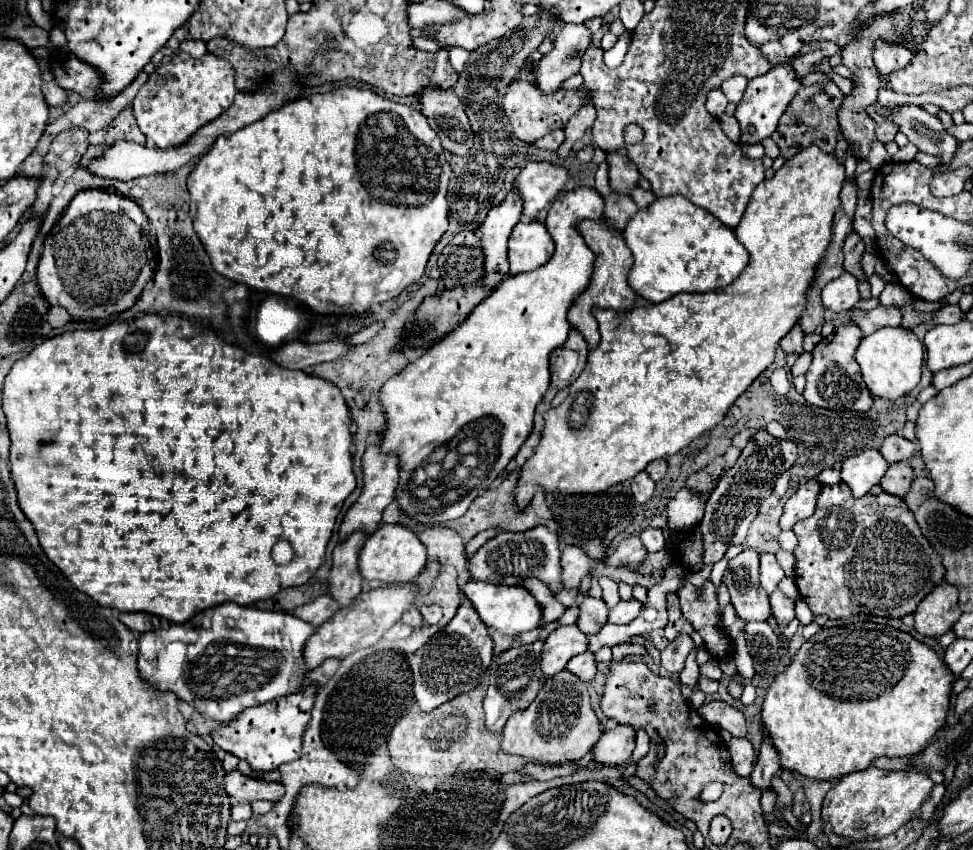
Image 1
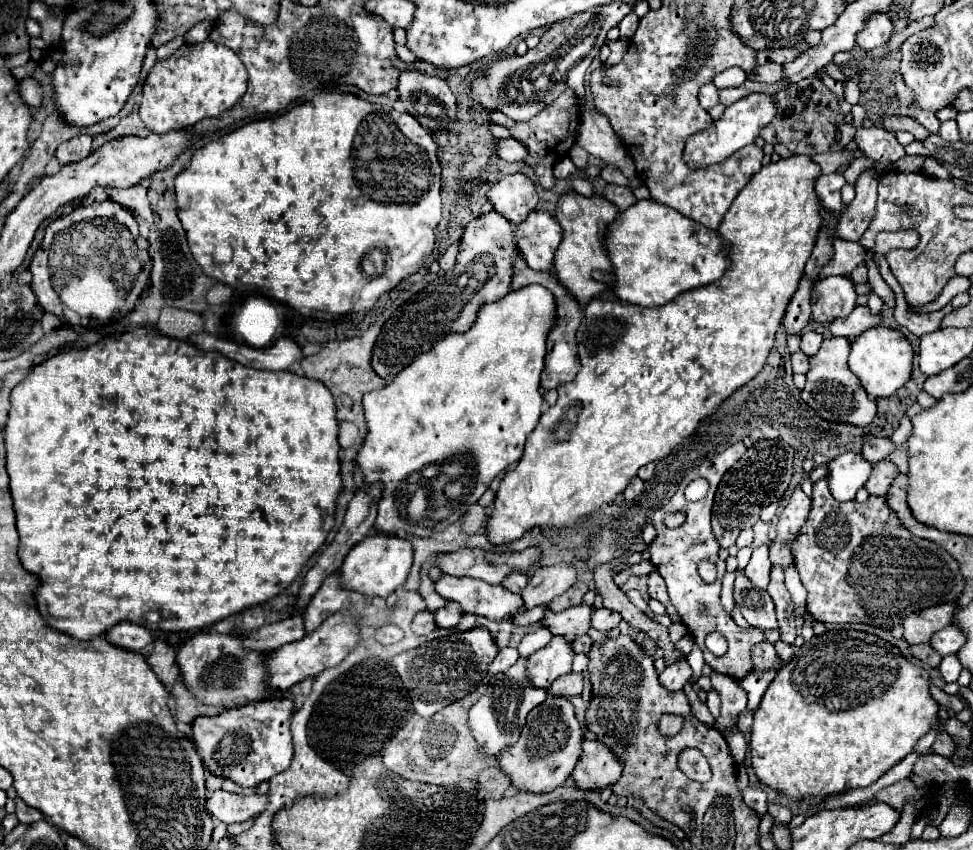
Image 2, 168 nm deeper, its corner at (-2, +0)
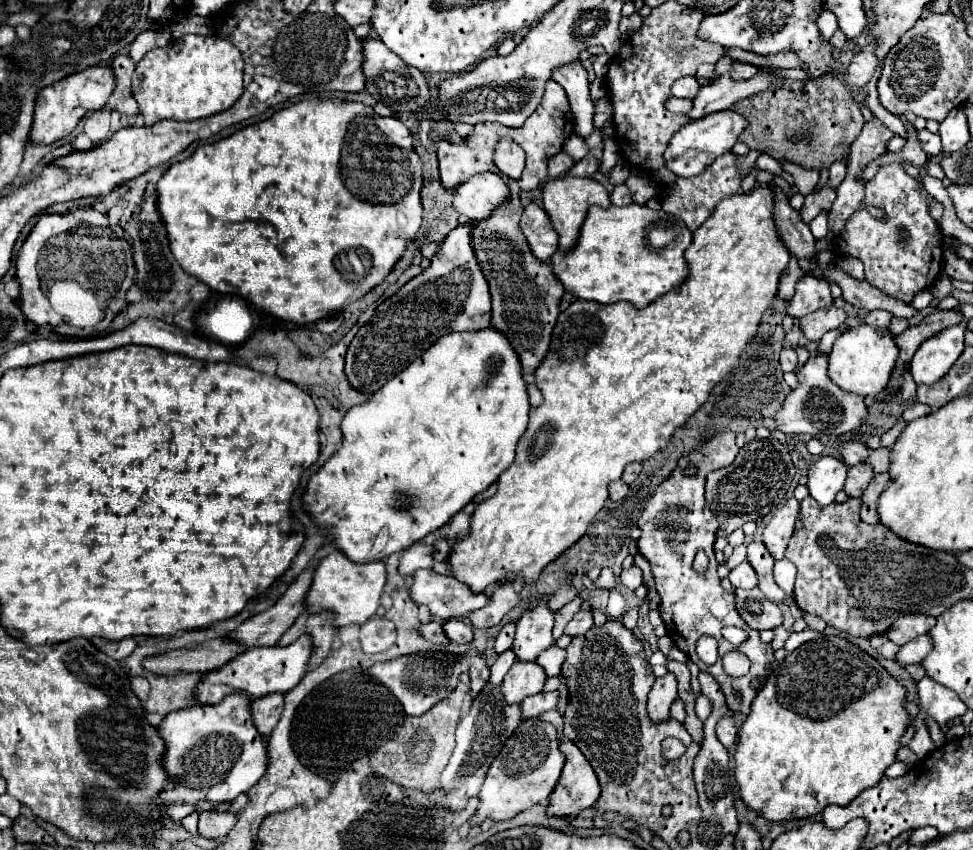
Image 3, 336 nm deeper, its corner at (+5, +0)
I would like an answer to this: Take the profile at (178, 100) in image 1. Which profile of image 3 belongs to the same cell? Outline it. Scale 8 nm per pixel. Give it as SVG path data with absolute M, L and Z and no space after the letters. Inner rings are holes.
M185 35L181 39L171 39L165 47L149 51L135 67L133 73L133 97L139 103L145 125L153 125L163 119L173 121L195 121L229 109L243 93L243 57L241 51L215 35Z

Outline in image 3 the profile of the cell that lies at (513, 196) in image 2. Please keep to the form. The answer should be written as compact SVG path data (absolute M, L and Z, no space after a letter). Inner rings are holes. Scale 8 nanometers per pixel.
M479 173L453 189L453 207L471 221L479 221L489 217L507 195L509 189L495 173Z

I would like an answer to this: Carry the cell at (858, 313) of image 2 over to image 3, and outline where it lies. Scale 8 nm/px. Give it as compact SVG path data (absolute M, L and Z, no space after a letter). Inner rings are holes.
M823 307L821 311L813 311L805 317L801 317L799 327L801 327L801 333L809 341L819 341L827 331L839 329L845 323L845 319L847 319L847 315L843 309Z

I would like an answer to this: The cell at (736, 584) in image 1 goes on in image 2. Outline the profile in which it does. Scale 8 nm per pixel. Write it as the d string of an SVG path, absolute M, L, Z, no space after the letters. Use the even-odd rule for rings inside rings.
M736 571L734 601L744 615L744 619L758 629L778 629L772 597L764 589L756 589L744 571Z

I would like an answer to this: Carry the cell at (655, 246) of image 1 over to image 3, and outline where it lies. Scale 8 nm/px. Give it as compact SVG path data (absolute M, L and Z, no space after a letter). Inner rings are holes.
M637 203L625 207L611 205L607 209L589 207L575 247L569 251L559 249L551 257L551 265L565 291L577 299L595 301L599 305L627 301L637 309L643 309L659 295L673 291L683 283L687 275L683 253L691 241L693 233L665 211L653 211ZM655 227L661 227L667 233L659 241L653 241L649 235Z

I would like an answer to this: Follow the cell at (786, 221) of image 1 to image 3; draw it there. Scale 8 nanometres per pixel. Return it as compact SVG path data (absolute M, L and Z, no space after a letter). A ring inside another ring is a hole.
M755 187L751 193L741 193L741 195L723 199L715 207L713 215L693 233L693 241L685 251L685 261L689 265L689 273L687 273L685 281L679 285L679 289L673 289L673 291L657 297L645 309L631 307L629 303L599 305L599 303L593 303L593 301L575 301L565 311L559 313L557 323L553 327L549 351L547 351L545 359L541 361L541 367L537 367L537 371L535 371L535 383L537 383L537 387L543 395L543 403L537 409L529 411L529 427L523 433L523 437L519 439L515 461L497 479L497 493L491 499L487 499L487 501L483 501L475 507L475 513L471 515L471 523L469 523L469 533L465 537L459 537L457 543L451 547L451 553L449 553L447 561L451 565L451 573L453 573L455 579L469 585L469 589L475 591L475 593L485 593L489 585L505 583L505 581L535 583L539 573L551 561L561 557L571 545L575 545L583 537L583 533L587 531L591 519L599 513L599 509L603 507L603 503L609 497L607 483L621 479L623 467L627 463L645 461L651 455L655 455L661 447L665 447L669 443L673 431L677 427L681 427L707 401L711 389L731 369L735 369L739 365L739 355L753 341L753 337L757 333L757 325L761 321L761 315L771 305L773 297L777 295L779 277L785 271L785 267L789 263L789 257L791 257L789 251L785 249L785 245L781 243L781 239L777 237L771 211L773 211L773 193L769 191L769 187Z

